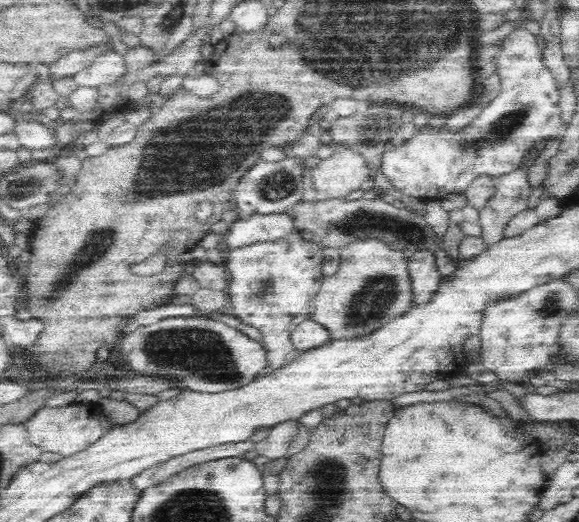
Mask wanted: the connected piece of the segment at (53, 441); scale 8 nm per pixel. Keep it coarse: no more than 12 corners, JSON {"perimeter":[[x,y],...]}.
{"perimeter":[[97,403],[41,408],[24,424],[31,444],[62,458],[114,427]]}

